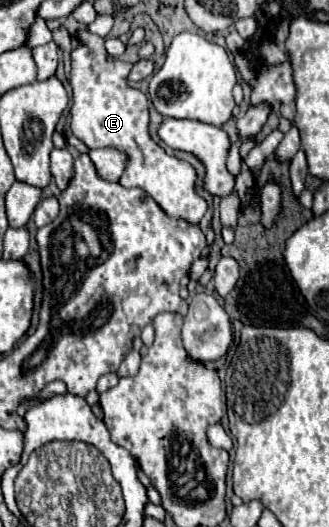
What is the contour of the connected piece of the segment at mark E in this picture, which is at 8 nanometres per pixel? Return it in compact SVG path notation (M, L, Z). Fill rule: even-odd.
M81 31L79 35L81 47L71 53L73 57L73 69L71 69L71 87L73 87L73 105L71 105L71 131L77 139L81 139L89 149L99 149L99 147L113 147L127 155L127 167L125 173L121 175L119 183L123 187L141 187L147 191L153 201L173 219L185 219L187 223L199 223L201 217L207 211L205 199L201 199L193 185L195 185L195 169L177 157L171 157L161 149L149 135L149 107L147 107L147 97L133 87L127 87L127 75L131 71L131 63L123 61L107 61L107 51L103 45L103 39L97 35L91 35L89 31Z

